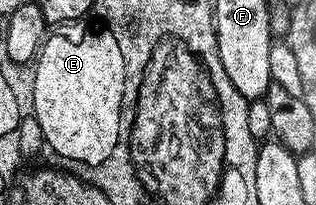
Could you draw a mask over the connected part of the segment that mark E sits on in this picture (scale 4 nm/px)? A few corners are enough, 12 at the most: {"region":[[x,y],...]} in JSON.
{"region":[[48,35],[33,110],[73,164],[127,162],[113,38]]}

